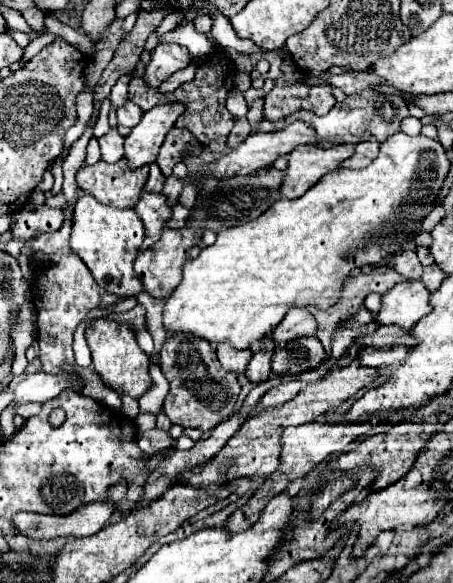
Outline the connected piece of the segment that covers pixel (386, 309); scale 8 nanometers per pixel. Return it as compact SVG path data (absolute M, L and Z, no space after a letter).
M405 281L381 295L381 309L373 315L377 325L397 325L411 329L431 311L429 291L421 281Z

